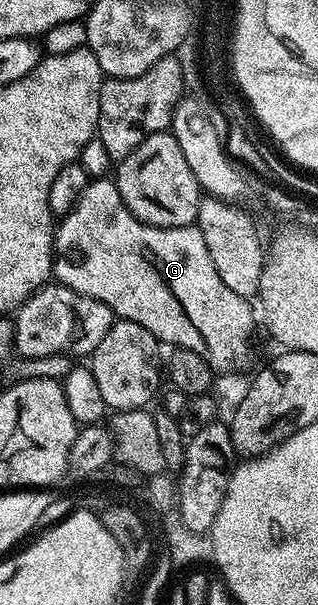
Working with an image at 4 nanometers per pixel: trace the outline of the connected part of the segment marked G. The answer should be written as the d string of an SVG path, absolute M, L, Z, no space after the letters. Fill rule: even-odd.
M91 178L87 182L86 188L82 190L81 195L78 196L76 205L70 210L70 214L61 216L54 233L54 266L52 275L61 286L72 289L84 297L92 297L96 301L108 305L108 309L112 309L118 319L127 319L133 323L144 325L144 329L152 332L163 344L174 343L170 345L173 345L175 348L183 347L192 353L200 353L204 357L204 361L208 361L208 365L215 373L237 372L239 369L245 368L246 358L250 355L250 338L254 335L254 311L250 308L251 304L247 299L232 293L232 289L228 289L228 285L224 285L224 281L220 281L220 273L216 273L216 265L212 265L212 257L208 253L208 245L204 245L204 237L200 233L200 229L196 225L189 227L150 227L146 223L141 223L122 204L122 198L118 192L118 184L113 178Z

